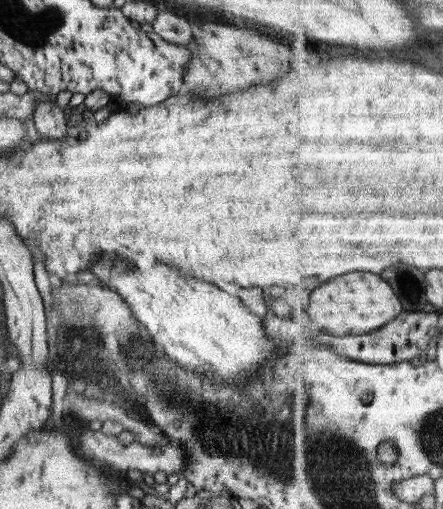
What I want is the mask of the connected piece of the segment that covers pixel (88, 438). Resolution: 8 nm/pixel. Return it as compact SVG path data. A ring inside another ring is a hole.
M89 429L87 432L82 433L78 438L78 452L86 459L102 460L106 464L110 464L114 469L118 470L141 470L142 473L149 472L154 475L156 472L164 471L167 474L177 474L178 476L183 473L185 469L186 451L182 447L182 443L178 440L169 440L168 444L158 447L143 446L139 442L133 441L128 446L123 446L117 437L111 437L104 434L102 431L92 431Z

